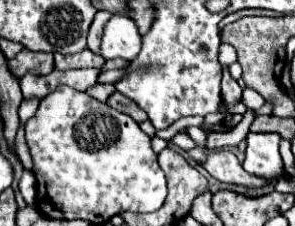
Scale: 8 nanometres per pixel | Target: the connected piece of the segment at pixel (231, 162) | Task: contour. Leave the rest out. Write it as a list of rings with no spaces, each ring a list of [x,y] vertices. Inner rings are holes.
[[[229,150],[211,152],[207,156],[207,160],[203,162],[203,166],[213,178],[227,182],[227,184],[237,184],[237,186],[245,186],[245,188],[263,188],[263,186],[271,184],[271,180],[267,180],[267,178],[245,172],[241,162],[237,160],[237,156]]]

